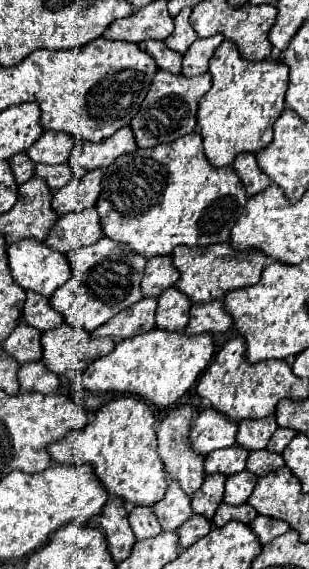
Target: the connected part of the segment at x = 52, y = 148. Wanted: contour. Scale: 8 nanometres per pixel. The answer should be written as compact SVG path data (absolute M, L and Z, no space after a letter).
M45 130L41 140L37 140L29 150L27 156L39 164L61 164L69 160L69 154L73 146L79 144L79 138L69 136L67 132L55 132L55 130Z

